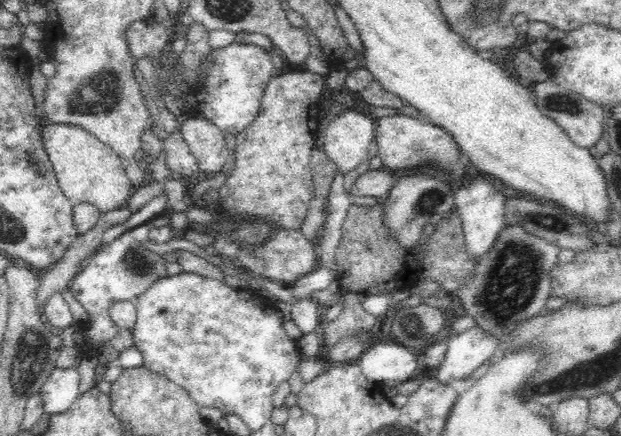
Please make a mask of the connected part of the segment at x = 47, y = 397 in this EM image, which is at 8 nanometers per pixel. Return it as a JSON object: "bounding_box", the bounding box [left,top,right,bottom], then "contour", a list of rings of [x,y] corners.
{"bounding_box":[40,367,82,415],"contour":[[[77,367],[52,371],[40,393],[44,412],[54,415],[69,410],[71,404],[82,396],[79,386],[80,374]]]}

